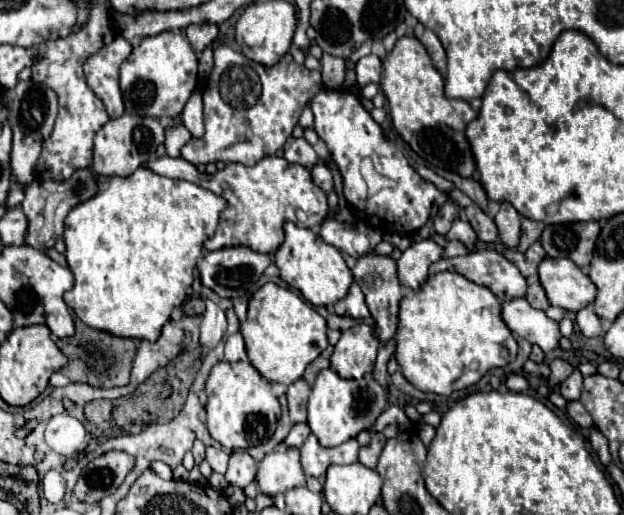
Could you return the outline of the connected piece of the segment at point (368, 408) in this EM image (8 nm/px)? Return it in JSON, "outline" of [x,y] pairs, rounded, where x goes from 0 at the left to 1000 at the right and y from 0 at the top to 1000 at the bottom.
{"outline":[[[524,715],[511,722],[498,753],[495,784],[492,784],[492,796],[495,796],[492,823],[498,839],[508,847],[514,866],[534,870],[556,858],[559,850],[569,850],[579,835],[591,835],[617,792],[620,792],[617,757],[598,734],[579,738],[579,742],[553,738],[537,718]]]}

